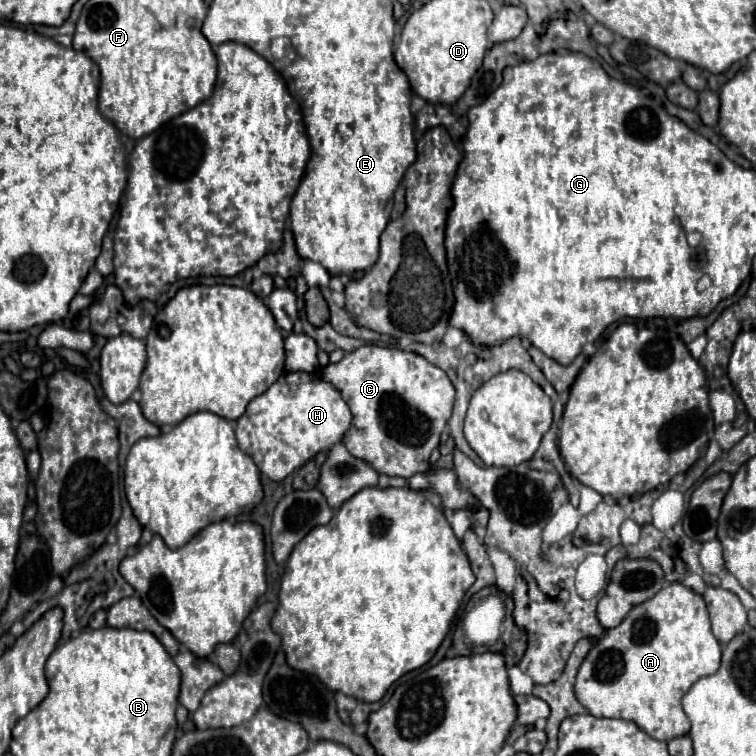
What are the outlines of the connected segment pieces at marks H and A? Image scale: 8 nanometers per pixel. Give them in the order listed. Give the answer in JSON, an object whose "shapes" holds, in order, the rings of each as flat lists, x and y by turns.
{"shapes":[[[284,372,264,394,250,400,246,412,236,422,236,440,240,450,256,462,260,472,278,482,294,474,320,450,330,450,338,440,342,440,346,428,350,428,350,420,352,416,348,404,342,400,340,392,318,372]],[[672,582,662,588,654,598,634,606,626,614,622,624,606,630,604,638,600,638,592,646,576,676,576,698,592,716,634,720,644,732,648,732,656,740,668,742,690,732,690,720,682,710,682,696,698,678,710,676,718,670,722,652,720,645,723,647,714,638,714,632,712,634,712,620,708,616,704,598,692,588,686,588,680,582]]]}

